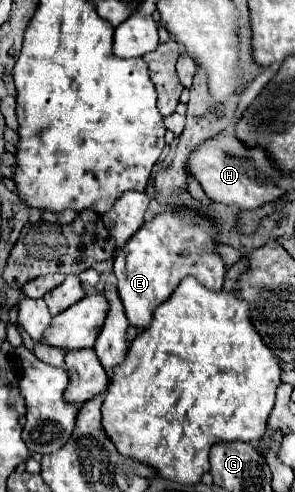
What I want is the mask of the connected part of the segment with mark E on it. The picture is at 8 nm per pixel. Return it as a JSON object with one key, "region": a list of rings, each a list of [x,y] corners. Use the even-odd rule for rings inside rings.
{"region":[[[175,207],[171,213],[155,215],[127,241],[127,245],[117,253],[115,277],[129,325],[139,331],[147,329],[155,307],[167,301],[183,277],[195,277],[211,291],[219,291],[223,287],[225,265],[215,251],[215,237],[215,223],[195,211]]]}

